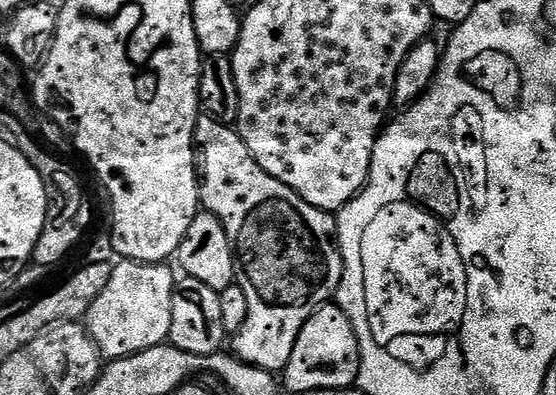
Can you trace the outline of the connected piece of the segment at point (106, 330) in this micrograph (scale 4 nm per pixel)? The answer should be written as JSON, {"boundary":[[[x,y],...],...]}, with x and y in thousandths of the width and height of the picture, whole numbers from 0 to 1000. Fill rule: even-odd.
{"boundary":[[[227,656],[207,671],[189,737],[174,747],[153,805],[153,830],[187,906],[230,904],[291,873],[306,856],[311,737],[318,709],[317,684],[308,676],[300,666],[270,671]]]}

